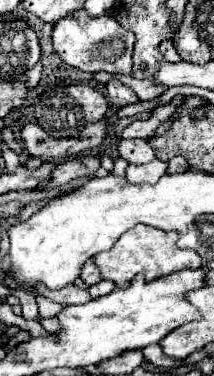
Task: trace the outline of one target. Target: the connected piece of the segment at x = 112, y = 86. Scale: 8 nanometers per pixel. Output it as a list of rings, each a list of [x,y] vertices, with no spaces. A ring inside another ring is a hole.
[[[111,80],[107,84],[107,100],[115,108],[121,108],[121,106],[127,106],[127,104],[137,104],[139,102],[137,94],[129,86],[125,86],[125,84],[117,82],[117,80]]]

